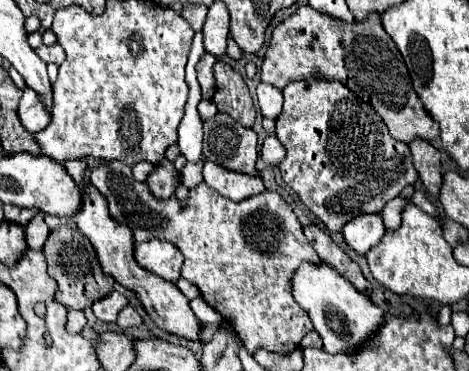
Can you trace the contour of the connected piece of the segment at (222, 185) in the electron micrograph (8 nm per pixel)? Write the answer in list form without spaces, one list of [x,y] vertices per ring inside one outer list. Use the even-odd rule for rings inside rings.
[[[204,159],[202,173],[204,173],[204,181],[212,189],[216,189],[220,195],[232,201],[242,201],[242,199],[248,199],[252,195],[260,195],[262,191],[266,191],[264,181],[260,177],[248,177],[236,171],[228,171],[208,159]]]

